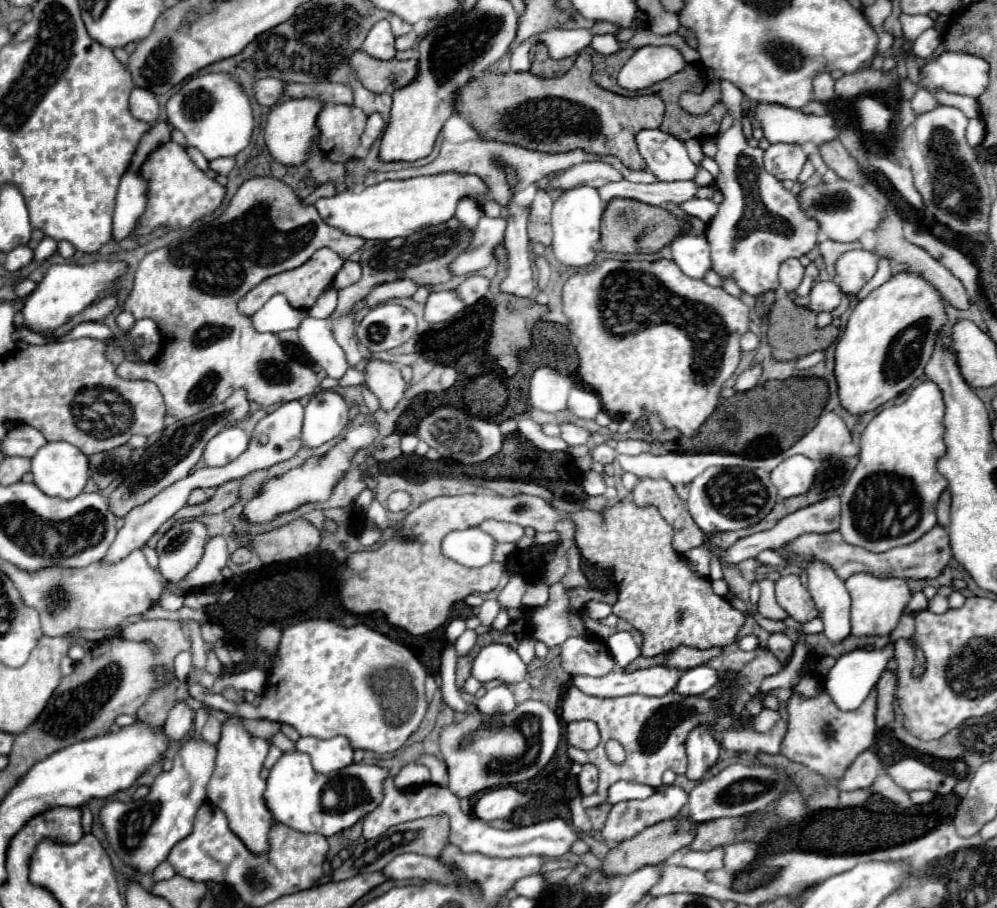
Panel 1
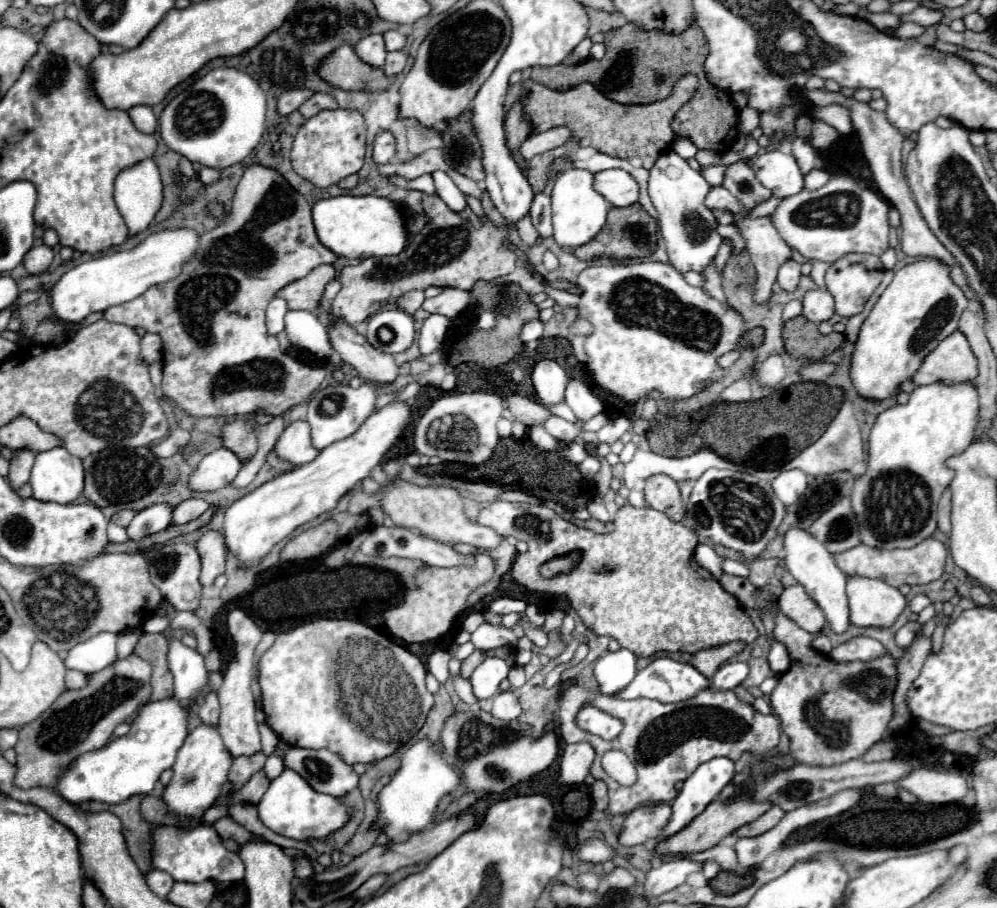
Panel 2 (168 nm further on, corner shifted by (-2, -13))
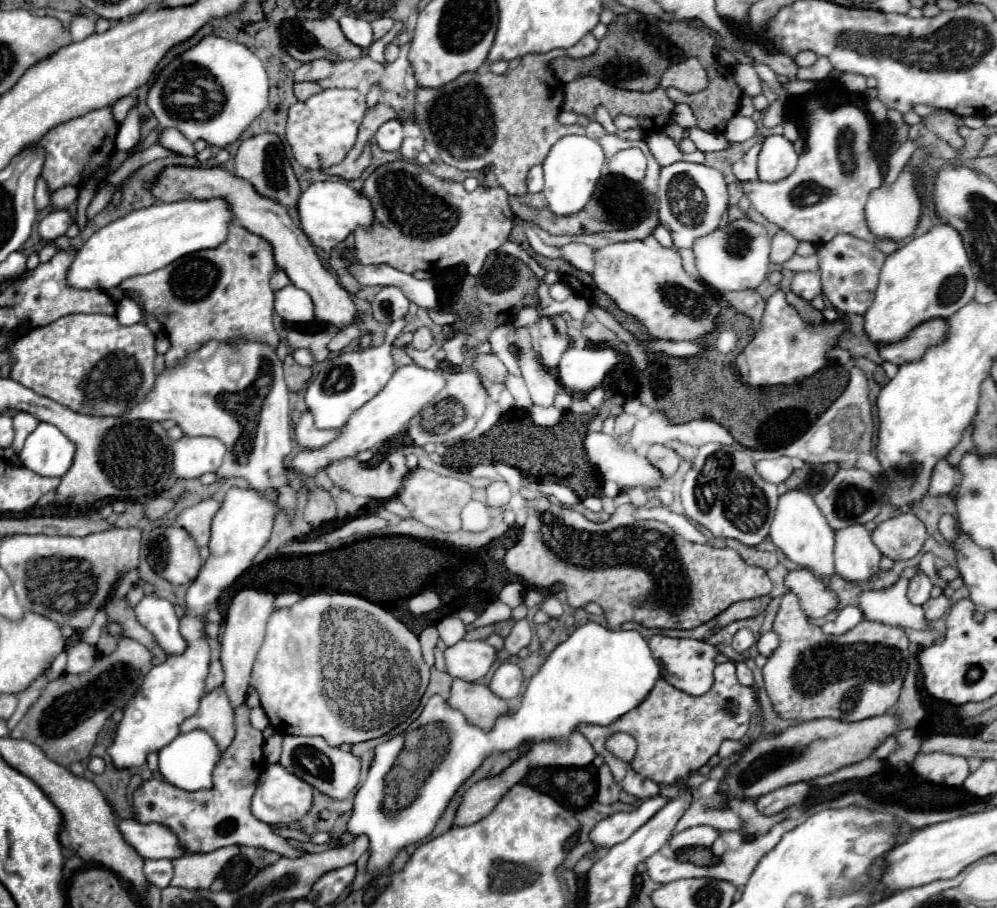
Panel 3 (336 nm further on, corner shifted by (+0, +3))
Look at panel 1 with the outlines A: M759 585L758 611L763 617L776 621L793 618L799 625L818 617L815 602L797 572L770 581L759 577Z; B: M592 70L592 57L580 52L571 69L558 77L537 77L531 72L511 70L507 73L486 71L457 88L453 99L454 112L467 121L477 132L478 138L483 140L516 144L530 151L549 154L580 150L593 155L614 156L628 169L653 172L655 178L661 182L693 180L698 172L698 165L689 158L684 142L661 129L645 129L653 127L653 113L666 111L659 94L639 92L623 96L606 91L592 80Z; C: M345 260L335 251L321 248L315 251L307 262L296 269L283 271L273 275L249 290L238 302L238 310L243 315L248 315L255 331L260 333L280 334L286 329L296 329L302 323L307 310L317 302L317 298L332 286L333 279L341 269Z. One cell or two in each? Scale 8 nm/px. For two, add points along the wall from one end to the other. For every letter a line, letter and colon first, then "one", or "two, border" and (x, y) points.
A: two, border (775, 579), (774, 596), (776, 603), (789, 617)
B: two, border (644, 129), (642, 128), (634, 138), (646, 169)
C: two, border (306, 311), (295, 308), (278, 293), (273, 294), (250, 317)

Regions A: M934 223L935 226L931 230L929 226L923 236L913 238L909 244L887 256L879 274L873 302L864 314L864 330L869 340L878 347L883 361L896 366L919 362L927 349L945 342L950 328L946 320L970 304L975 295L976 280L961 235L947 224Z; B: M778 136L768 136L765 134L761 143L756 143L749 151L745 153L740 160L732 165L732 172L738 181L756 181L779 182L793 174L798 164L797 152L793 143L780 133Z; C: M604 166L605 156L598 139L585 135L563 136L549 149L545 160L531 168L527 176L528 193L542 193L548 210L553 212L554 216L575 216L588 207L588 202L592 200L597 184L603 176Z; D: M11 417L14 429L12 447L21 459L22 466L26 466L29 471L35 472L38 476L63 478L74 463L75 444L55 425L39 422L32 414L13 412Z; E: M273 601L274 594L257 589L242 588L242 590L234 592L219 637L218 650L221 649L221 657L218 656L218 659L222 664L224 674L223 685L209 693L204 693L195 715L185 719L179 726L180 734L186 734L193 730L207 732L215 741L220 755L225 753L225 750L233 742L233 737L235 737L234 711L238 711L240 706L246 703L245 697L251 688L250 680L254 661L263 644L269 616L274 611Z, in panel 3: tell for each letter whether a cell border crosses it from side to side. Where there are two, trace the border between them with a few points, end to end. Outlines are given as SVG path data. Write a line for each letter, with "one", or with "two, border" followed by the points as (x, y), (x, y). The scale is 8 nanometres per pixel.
A: two, border (945, 320), (935, 317), (924, 321), (903, 339), (878, 347)
B: two, border (761, 143), (757, 154), (758, 178)
C: two, border (542, 163), (543, 178), (542, 193)
D: two, border (40, 422), (28, 434), (18, 455)
E: two, border (222, 687), (221, 689), (229, 705), (234, 710)

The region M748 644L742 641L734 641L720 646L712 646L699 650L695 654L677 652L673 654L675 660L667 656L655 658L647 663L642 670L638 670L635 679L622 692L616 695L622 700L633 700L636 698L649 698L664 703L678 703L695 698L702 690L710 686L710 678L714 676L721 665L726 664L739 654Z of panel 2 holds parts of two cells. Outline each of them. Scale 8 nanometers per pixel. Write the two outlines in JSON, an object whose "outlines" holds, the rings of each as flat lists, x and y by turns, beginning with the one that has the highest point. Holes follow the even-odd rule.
{"outlines":[[[734,641,720,646,712,646,699,650,695,654,688,654,685,652,677,652,673,654,674,658,678,661,691,664,702,672,706,678,712,678,721,665,726,664,739,654,748,644,742,641]],[[667,656,655,658,647,663,642,670,638,670,635,679,622,692,616,695,622,700,633,700,636,698,649,698,664,703,678,703,695,698,702,690,710,686,710,678,706,678,702,672,691,664,673,660]]]}

